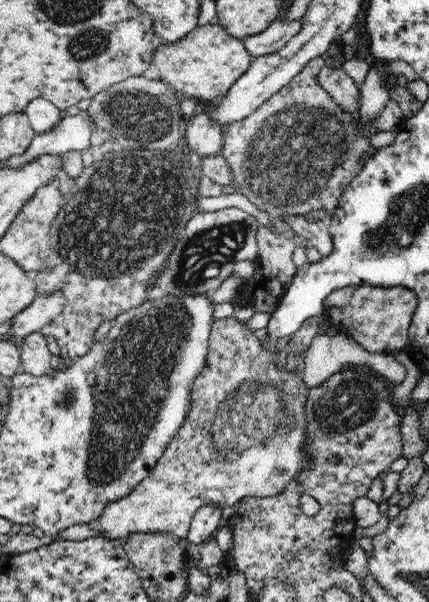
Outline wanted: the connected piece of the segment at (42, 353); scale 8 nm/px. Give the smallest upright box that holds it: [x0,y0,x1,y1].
[18,332,52,376]

